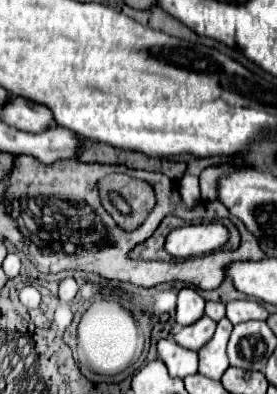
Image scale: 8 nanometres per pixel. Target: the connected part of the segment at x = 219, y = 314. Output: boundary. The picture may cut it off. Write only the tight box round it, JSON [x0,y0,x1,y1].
[205,302,225,322]

